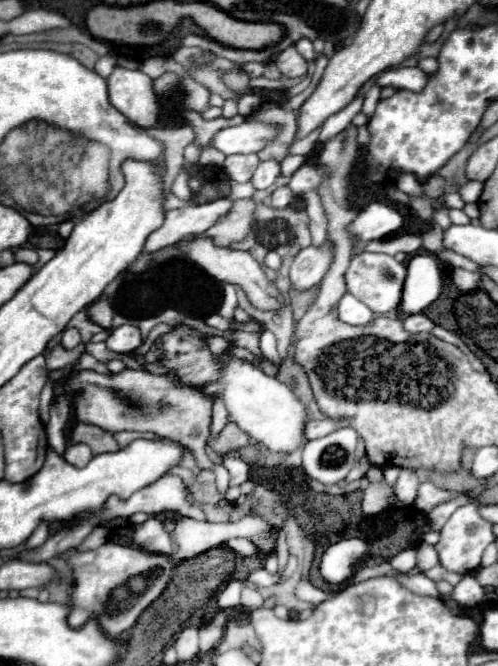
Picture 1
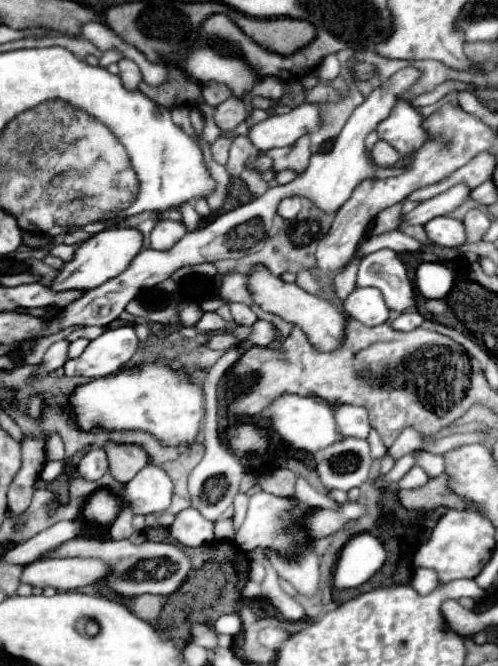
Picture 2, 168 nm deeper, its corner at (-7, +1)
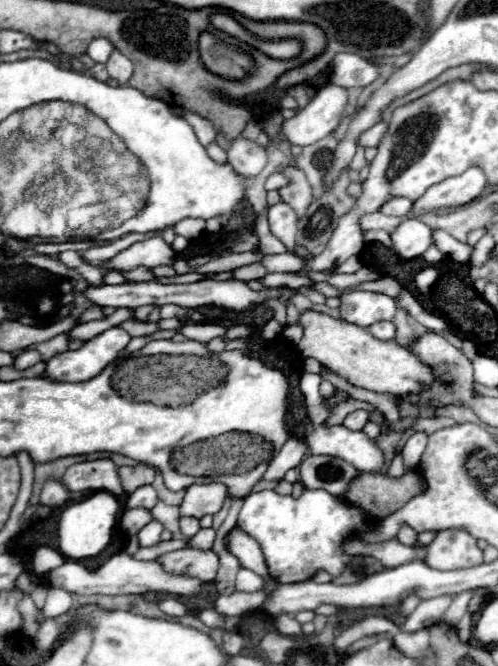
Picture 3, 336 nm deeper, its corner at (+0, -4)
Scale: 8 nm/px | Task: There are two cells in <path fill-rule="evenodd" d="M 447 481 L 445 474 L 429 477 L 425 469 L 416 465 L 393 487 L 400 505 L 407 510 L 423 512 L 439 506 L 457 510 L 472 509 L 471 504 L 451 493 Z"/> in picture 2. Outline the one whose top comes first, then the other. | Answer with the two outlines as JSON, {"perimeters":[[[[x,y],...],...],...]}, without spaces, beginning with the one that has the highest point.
{"perimeters":[[[[416,465],[411,467],[410,471],[408,471],[402,479],[399,479],[393,487],[396,490],[416,489],[417,487],[426,485],[428,478],[429,475],[425,473],[425,469],[422,469],[422,467]]],[[[442,474],[438,477],[429,477],[426,485],[409,490],[396,490],[398,501],[407,510],[423,512],[439,506],[449,509],[472,509],[471,504],[459,499],[449,490],[448,476]]]]}

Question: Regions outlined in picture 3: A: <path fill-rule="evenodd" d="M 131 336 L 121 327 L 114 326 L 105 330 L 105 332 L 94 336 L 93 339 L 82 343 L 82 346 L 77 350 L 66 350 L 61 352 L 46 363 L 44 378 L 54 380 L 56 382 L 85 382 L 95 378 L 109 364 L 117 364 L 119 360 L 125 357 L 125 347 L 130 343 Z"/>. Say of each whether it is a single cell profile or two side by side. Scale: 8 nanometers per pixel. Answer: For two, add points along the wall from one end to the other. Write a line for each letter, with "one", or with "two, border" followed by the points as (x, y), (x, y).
A: one

